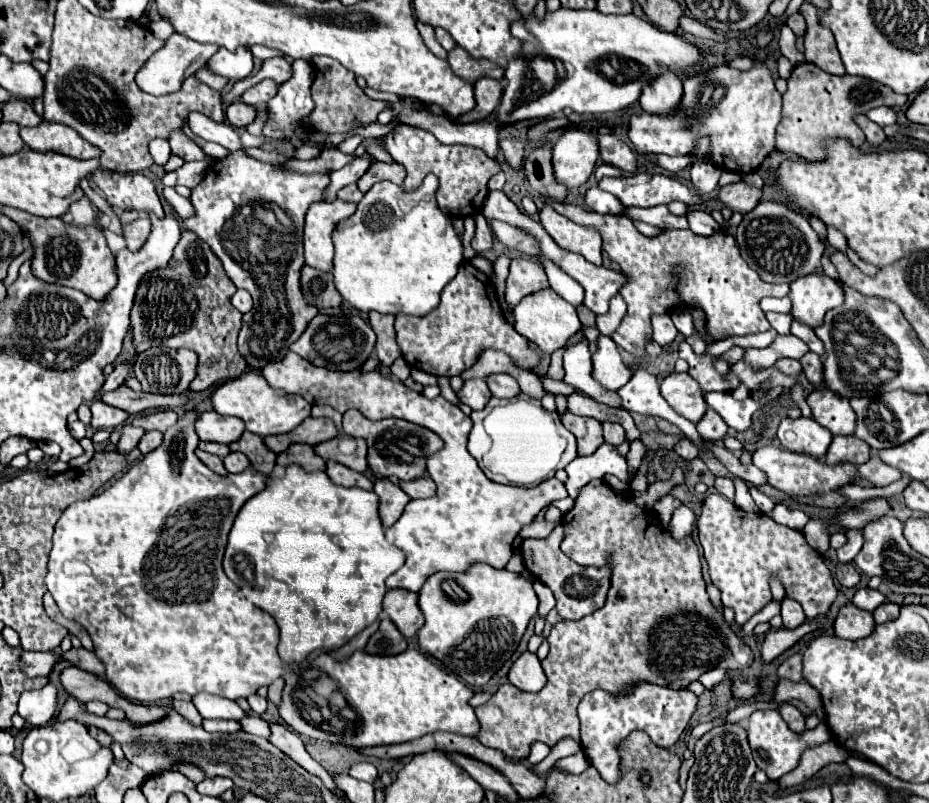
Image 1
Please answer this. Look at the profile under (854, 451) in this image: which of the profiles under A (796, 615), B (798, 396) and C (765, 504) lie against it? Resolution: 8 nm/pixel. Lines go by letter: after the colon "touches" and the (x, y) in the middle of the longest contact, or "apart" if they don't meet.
A: apart
B: apart
C: apart

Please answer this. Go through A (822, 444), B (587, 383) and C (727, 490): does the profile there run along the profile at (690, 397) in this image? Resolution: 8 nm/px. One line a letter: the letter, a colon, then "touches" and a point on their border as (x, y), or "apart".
A: apart
B: apart
C: apart

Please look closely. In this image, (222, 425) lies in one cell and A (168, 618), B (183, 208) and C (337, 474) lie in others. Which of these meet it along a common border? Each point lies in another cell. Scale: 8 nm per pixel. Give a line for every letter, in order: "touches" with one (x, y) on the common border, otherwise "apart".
A: touches (195, 428)
B: apart
C: apart

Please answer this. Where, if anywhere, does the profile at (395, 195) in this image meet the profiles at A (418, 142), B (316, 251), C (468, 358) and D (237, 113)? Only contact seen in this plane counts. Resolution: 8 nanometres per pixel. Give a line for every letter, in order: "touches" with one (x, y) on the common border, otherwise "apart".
A: touches (435, 192)
B: touches (331, 236)
C: touches (439, 300)
D: apart

